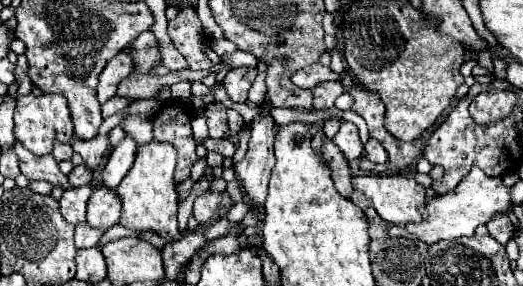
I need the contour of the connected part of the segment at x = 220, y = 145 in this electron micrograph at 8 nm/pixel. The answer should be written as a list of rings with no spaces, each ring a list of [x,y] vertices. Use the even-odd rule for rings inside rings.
[[[205,138],[203,142],[201,142],[207,150],[213,150],[213,152],[219,152],[221,156],[225,156],[225,158],[231,158],[233,154],[235,154],[235,144],[227,138],[227,140],[213,140],[213,138]]]

